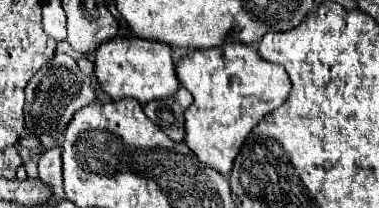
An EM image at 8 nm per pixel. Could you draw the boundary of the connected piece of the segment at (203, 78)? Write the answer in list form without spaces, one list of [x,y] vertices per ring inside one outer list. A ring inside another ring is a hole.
[[[226,39],[222,47],[190,49],[176,65],[178,79],[186,87],[194,103],[186,109],[184,143],[196,157],[218,173],[230,173],[232,161],[238,155],[248,133],[268,113],[278,109],[290,93],[290,77],[282,65],[270,63],[238,39]]]

